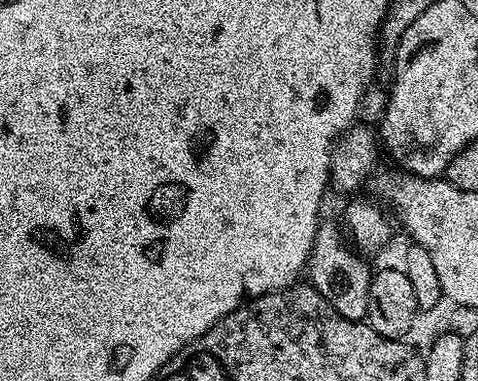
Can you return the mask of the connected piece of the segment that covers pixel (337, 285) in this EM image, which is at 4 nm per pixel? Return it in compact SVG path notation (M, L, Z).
M321 225L316 228L314 245L310 249L306 268L306 279L339 315L347 319L364 321L367 317L367 302L370 298L374 271L373 268L368 268L367 261L363 259L365 256L353 250L349 240L342 234L341 228L337 227Z

